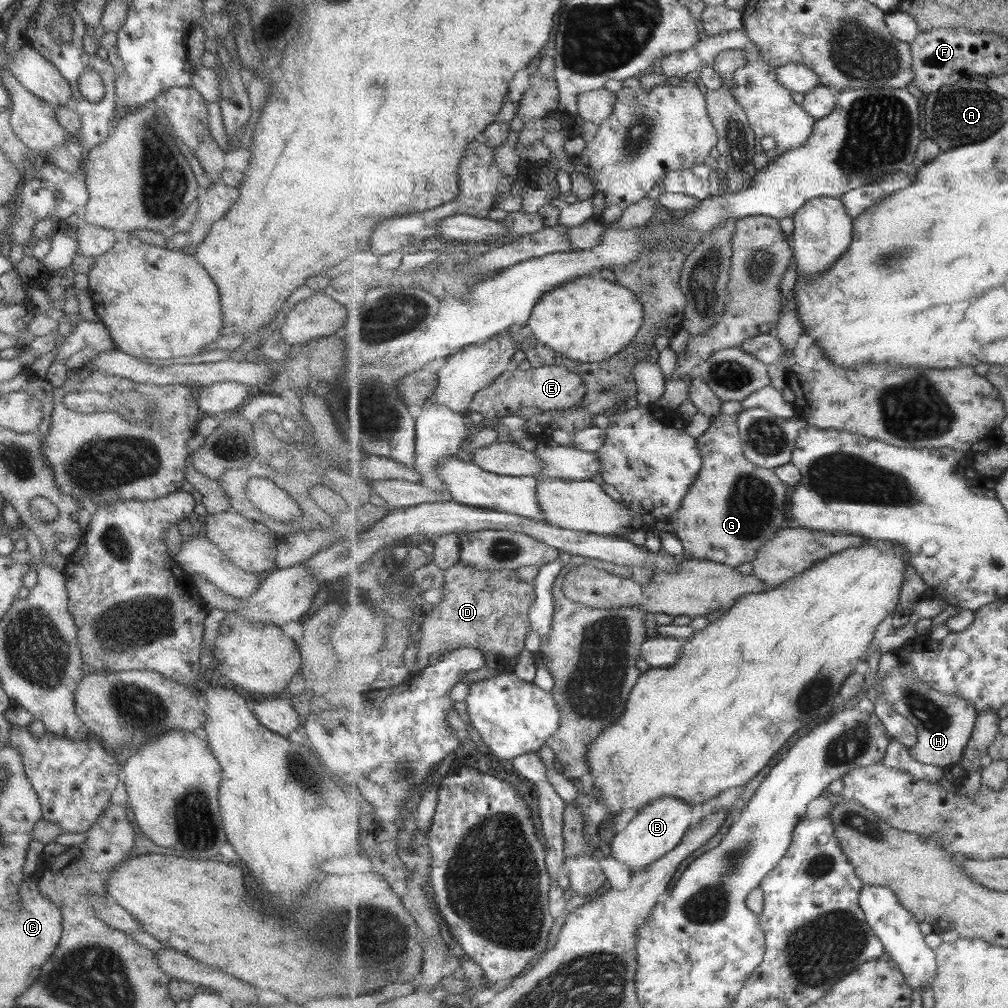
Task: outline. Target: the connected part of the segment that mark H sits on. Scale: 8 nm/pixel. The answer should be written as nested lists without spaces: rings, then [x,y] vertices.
[[[898,668],[889,671],[889,675],[883,675],[881,686],[885,698],[893,704],[893,708],[917,727],[917,744],[911,747],[913,758],[938,767],[961,761],[979,718],[975,704],[965,697],[933,689],[927,683],[919,681],[913,673],[903,673]]]

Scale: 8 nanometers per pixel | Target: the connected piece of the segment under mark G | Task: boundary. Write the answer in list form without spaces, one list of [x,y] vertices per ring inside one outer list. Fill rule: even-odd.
[[[738,414],[721,415],[710,421],[709,428],[697,438],[704,457],[704,468],[683,499],[680,510],[669,520],[684,550],[681,556],[697,560],[710,560],[731,567],[757,560],[759,550],[767,541],[777,537],[785,523],[787,486],[773,469],[756,466],[744,456],[744,444],[738,425]]]

